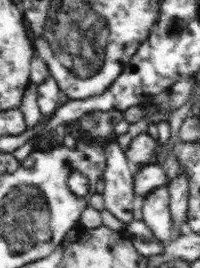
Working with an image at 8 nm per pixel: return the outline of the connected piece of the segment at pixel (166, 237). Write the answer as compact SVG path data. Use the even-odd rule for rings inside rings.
M166 186L153 190L150 195L144 197L142 213L144 215L142 221L146 223L148 229L152 229L155 240L168 246L174 238L174 231L170 211L170 194Z

